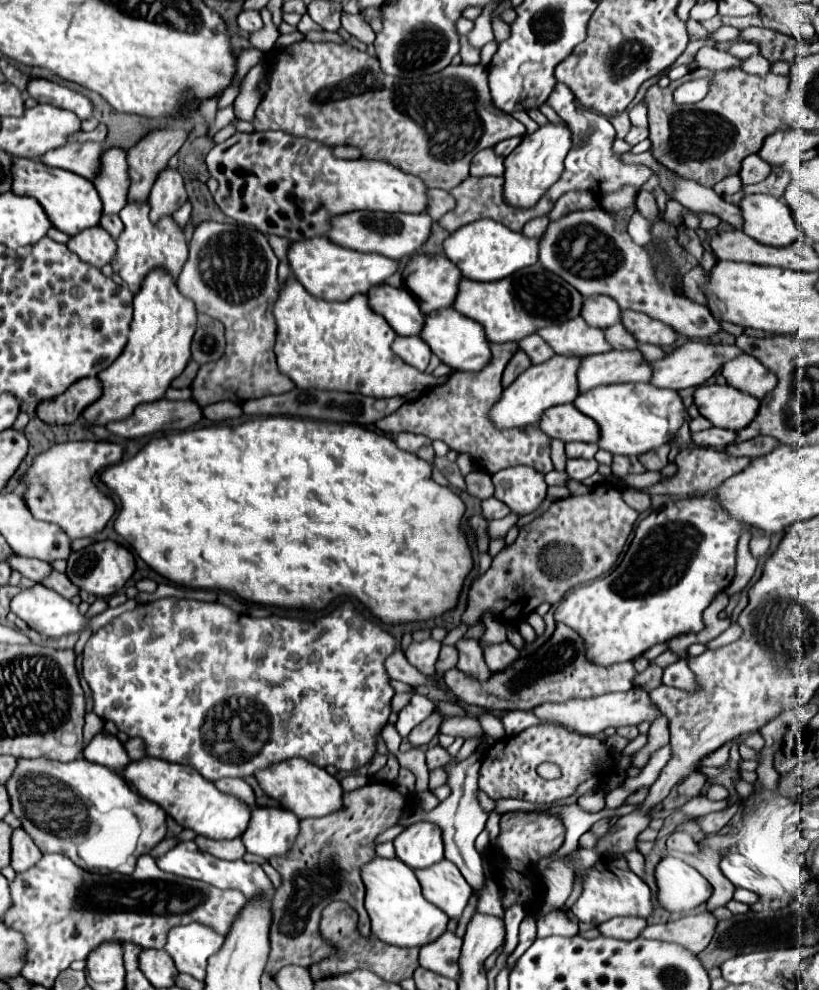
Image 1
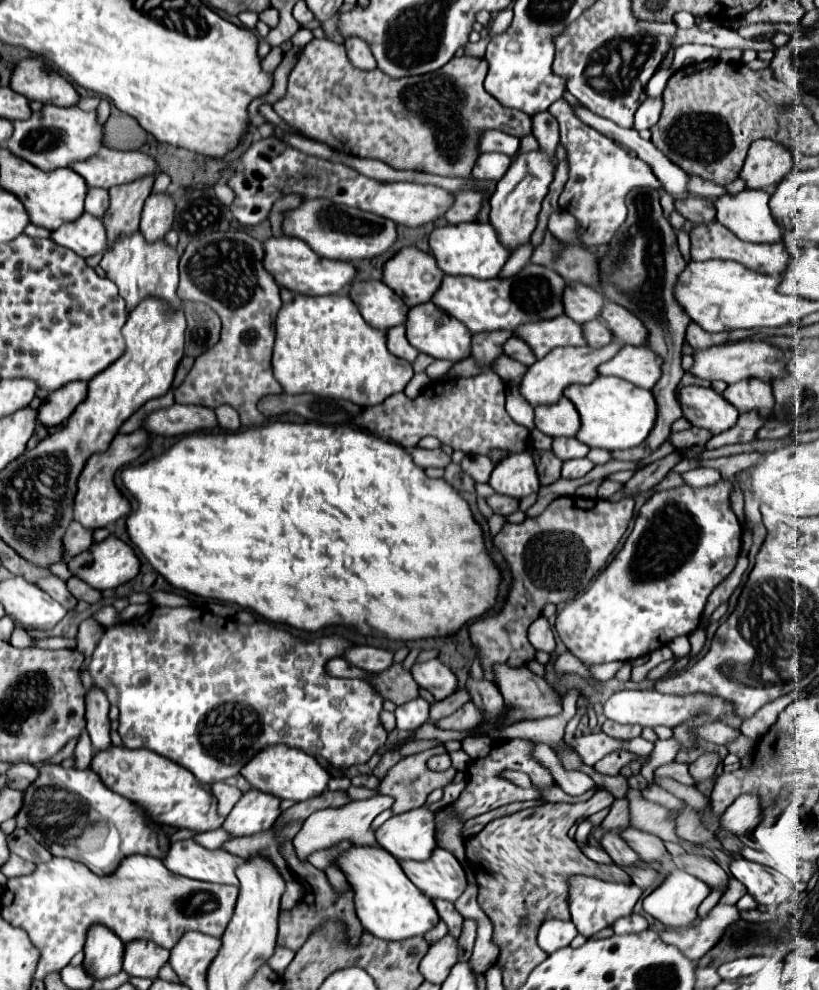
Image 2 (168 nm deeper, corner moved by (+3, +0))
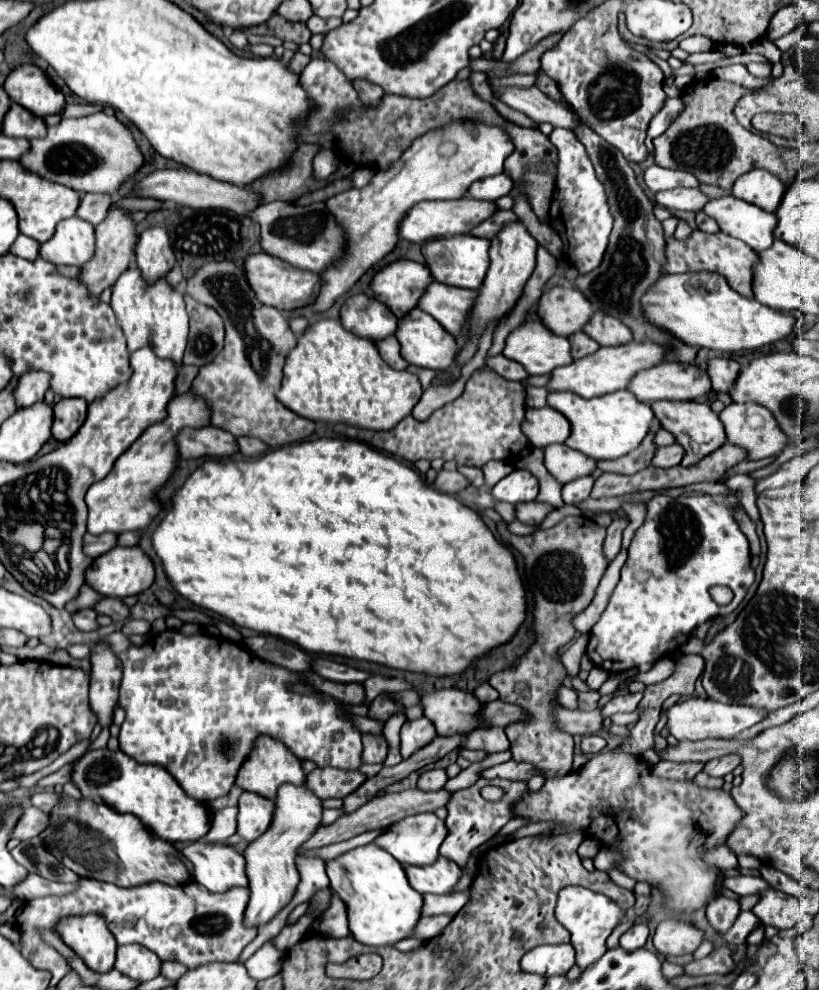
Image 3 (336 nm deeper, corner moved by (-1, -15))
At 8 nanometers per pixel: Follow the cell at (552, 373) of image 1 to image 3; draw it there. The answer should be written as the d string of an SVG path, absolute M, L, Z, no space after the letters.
M632 340L632 344L622 344L622 346L608 346L608 348L598 348L598 352L584 356L580 360L574 360L568 366L560 366L552 372L552 380L548 384L548 390L570 390L580 394L582 398L594 398L594 396L602 396L614 390L622 390L626 388L626 384L630 384L630 380L646 370L652 368L654 364L662 364L662 346L660 344L650 344L650 342L636 342Z

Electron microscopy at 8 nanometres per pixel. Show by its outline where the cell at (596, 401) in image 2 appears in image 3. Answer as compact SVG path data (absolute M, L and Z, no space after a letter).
M616 390L590 400L572 392L548 392L546 402L570 422L572 432L564 444L594 460L614 460L632 452L648 434L650 422L654 418L652 408L636 400L630 390Z

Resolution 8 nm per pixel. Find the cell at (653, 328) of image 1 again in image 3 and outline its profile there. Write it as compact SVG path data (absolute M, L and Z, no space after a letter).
M594 312L590 318L590 324L586 324L584 332L596 340L600 346L616 346L616 344L628 344L632 340L630 328L616 320L614 316L606 316L604 312Z

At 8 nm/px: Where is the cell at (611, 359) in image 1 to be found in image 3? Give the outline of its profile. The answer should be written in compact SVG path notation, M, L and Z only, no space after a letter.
M664 362L640 372L628 390L646 404L654 400L696 400L710 392L710 376L696 364Z

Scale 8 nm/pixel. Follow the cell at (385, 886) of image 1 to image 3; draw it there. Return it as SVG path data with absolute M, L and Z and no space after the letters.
M376 844L360 846L330 860L326 864L326 874L330 878L330 888L346 904L350 934L360 944L390 946L412 934L420 920L422 894L408 884L404 868L394 860L394 856L382 852Z

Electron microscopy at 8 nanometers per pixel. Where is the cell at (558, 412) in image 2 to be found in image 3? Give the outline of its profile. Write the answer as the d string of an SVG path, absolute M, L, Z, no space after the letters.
M550 406L526 408L522 432L532 446L546 448L548 444L562 444L570 436L570 422Z

